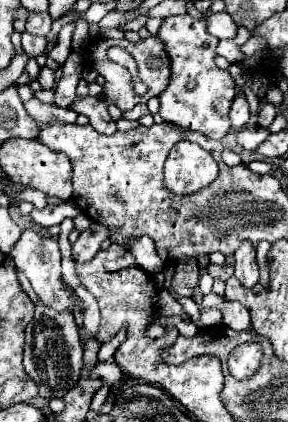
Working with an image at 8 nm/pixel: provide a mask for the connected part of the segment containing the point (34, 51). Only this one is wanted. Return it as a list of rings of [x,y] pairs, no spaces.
[[[23,33],[23,51],[25,53],[37,57],[37,55],[41,55],[45,51],[45,47],[47,47],[45,37],[35,37],[31,33]]]

